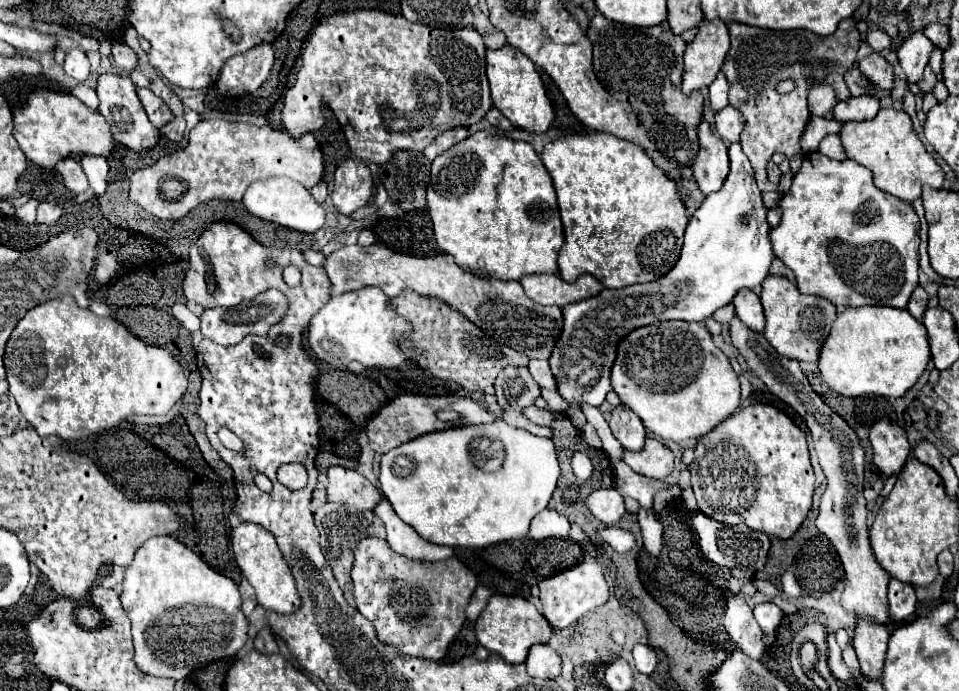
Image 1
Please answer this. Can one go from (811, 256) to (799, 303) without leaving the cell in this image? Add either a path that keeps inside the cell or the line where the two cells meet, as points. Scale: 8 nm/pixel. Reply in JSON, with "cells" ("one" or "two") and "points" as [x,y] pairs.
{"cells":"two","points":[[795,283],[802,294],[821,296],[837,307]]}

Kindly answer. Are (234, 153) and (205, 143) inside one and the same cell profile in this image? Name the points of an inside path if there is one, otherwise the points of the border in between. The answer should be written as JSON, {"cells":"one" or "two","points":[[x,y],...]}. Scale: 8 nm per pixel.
{"cells":"one","points":[[221,149]]}

